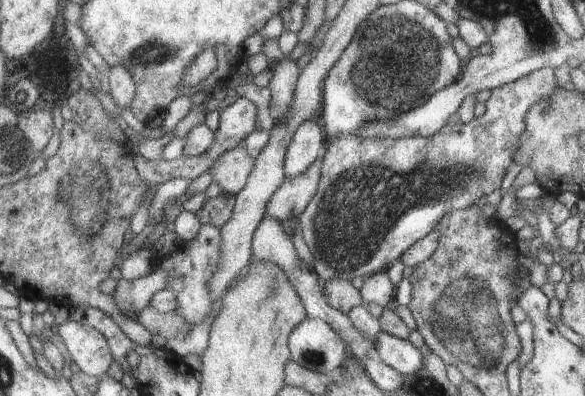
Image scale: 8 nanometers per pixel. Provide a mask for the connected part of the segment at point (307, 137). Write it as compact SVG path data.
M320 118L308 119L300 126L292 139L282 161L282 169L286 177L294 177L303 173L312 165L312 161L322 159L325 154L325 141L323 128L320 126Z

